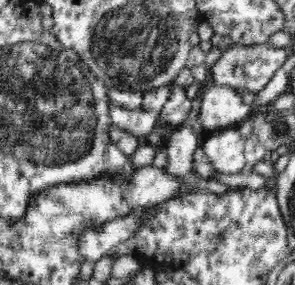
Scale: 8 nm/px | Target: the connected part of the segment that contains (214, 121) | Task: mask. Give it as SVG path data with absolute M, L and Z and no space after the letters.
M216 86L203 94L198 120L203 131L225 126L236 127L254 114L251 105L242 101L242 94L228 86Z

